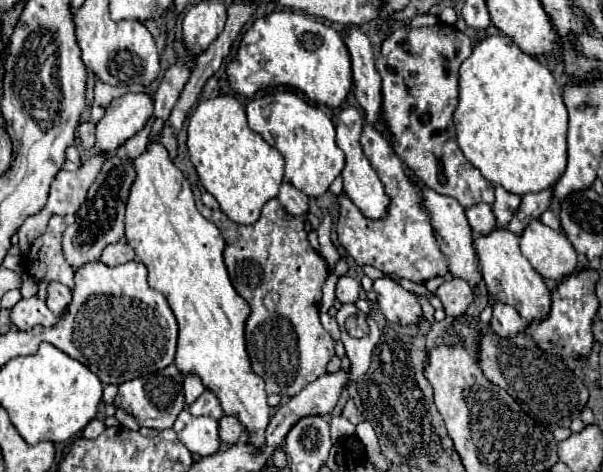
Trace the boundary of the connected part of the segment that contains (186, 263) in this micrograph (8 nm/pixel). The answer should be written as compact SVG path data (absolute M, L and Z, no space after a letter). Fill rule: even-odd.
M150 143L146 153L134 159L134 167L138 179L134 181L134 187L130 189L130 197L126 203L126 239L128 245L140 257L140 261L148 267L150 287L166 297L178 321L176 367L182 375L198 375L202 379L202 385L218 397L224 413L238 417L246 431L250 431L252 439L258 441L264 437L264 429L270 419L270 407L266 403L264 379L252 371L250 357L246 351L244 327L250 315L250 305L236 293L236 289L230 283L222 259L222 249L226 245L224 237L212 221L200 215L200 211L196 209L190 183L184 179L182 171L174 167L174 163L168 157L168 151L162 145Z

